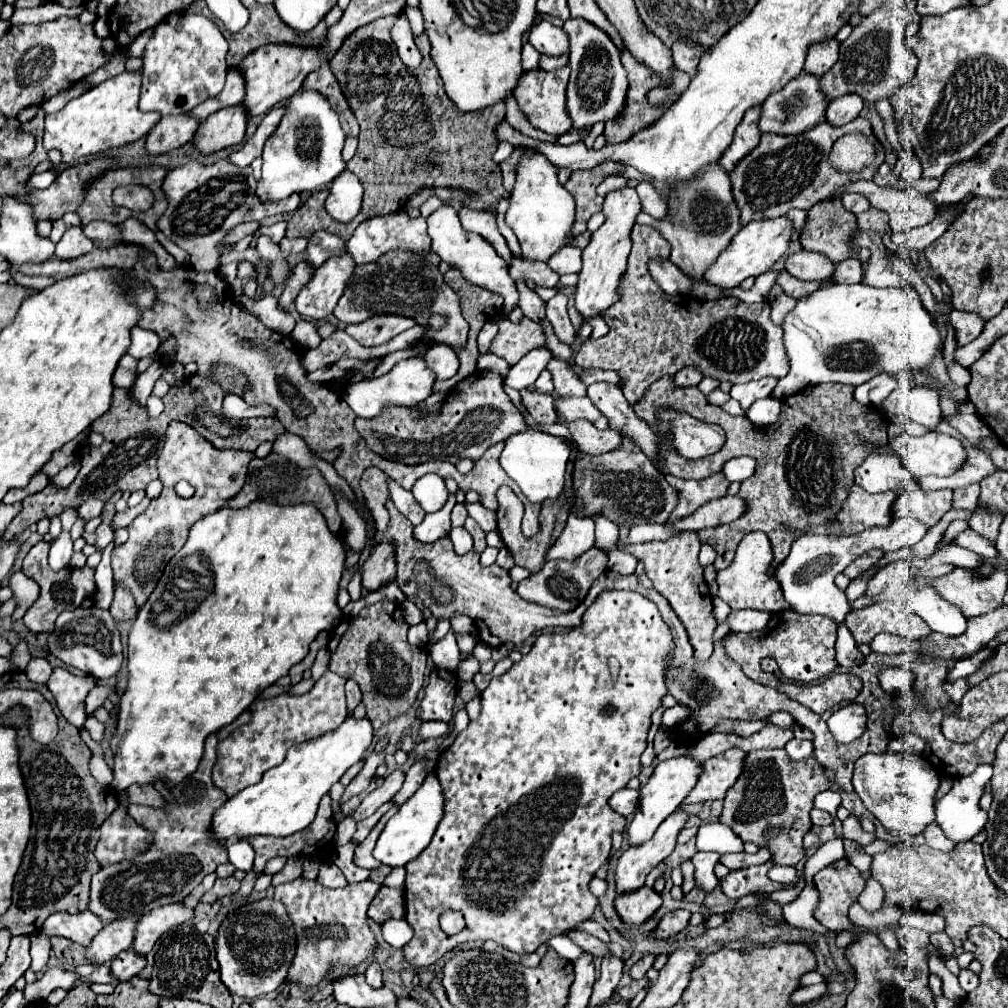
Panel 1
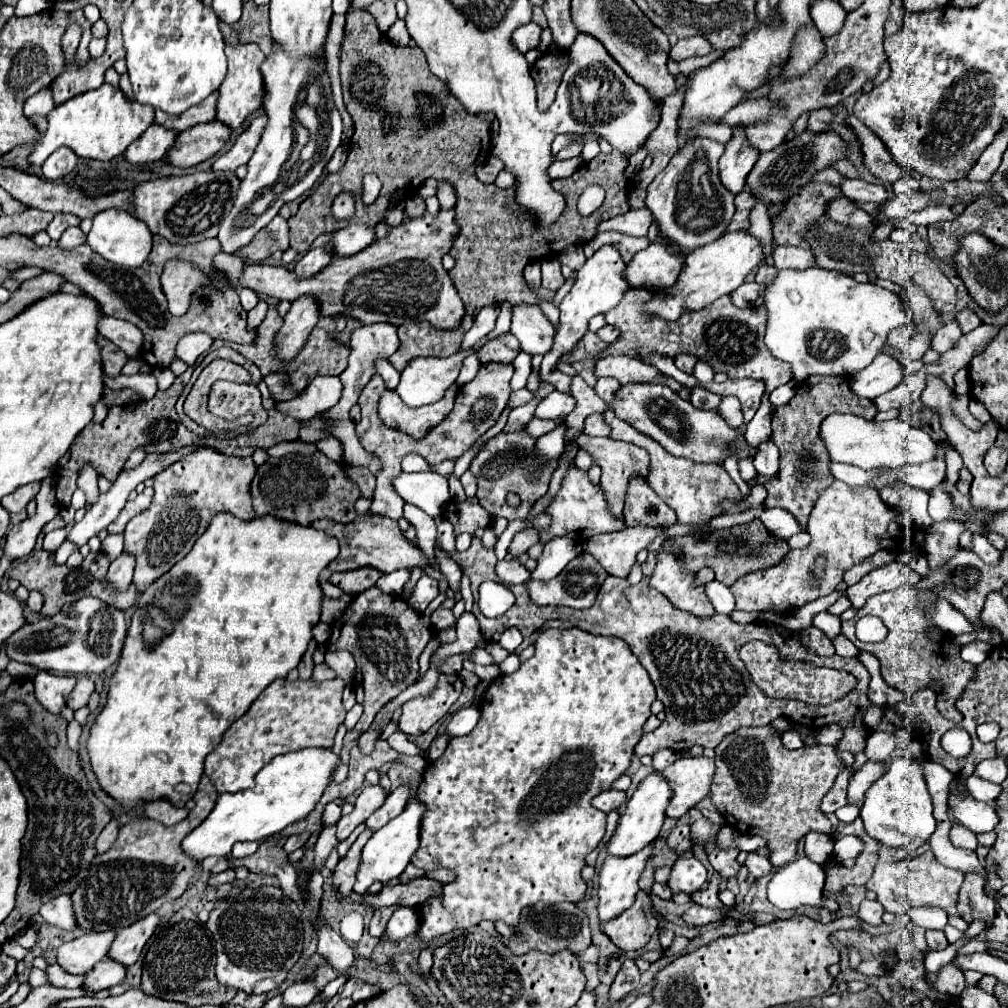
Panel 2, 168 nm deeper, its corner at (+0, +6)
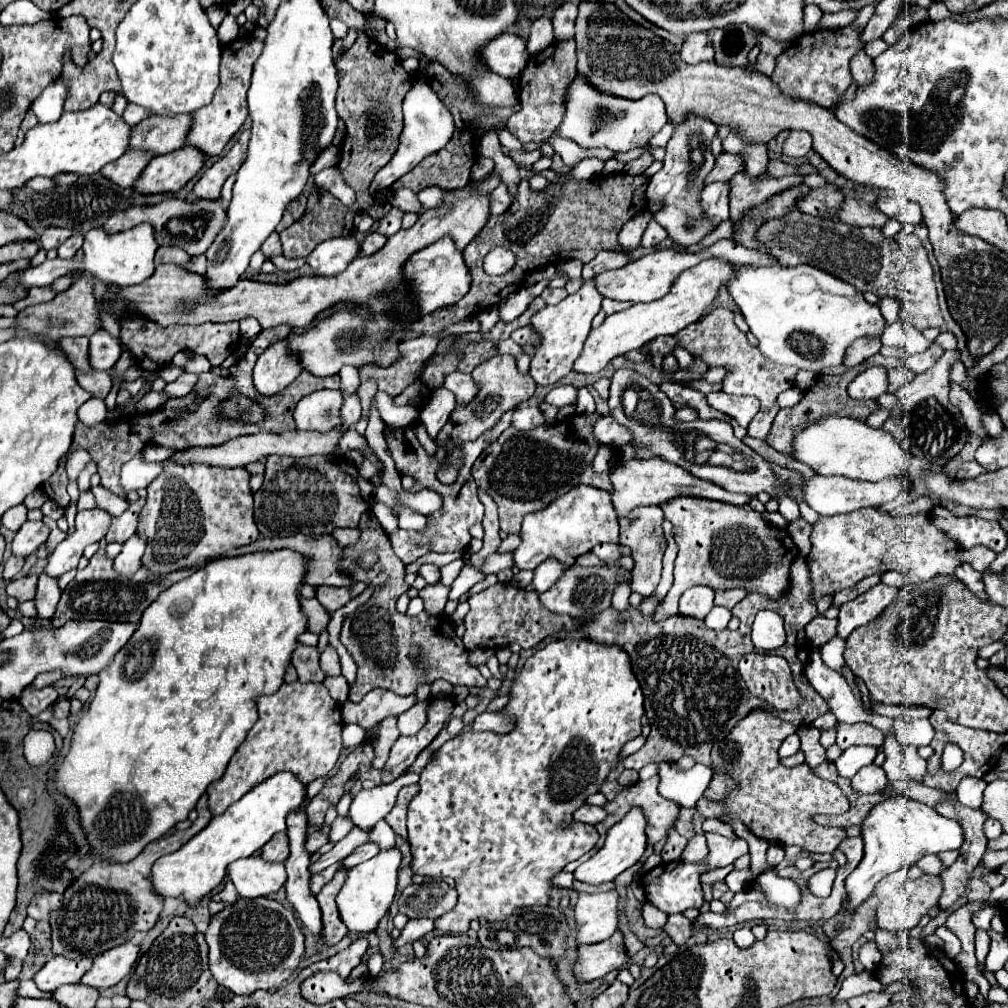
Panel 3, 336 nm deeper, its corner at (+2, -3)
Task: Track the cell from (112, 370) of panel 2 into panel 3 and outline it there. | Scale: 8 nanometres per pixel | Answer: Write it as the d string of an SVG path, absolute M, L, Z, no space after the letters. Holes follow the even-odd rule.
M61 338L59 340L59 348L65 352L65 356L69 358L69 362L83 370L89 372L89 360L87 360L87 350L89 350L89 338Z

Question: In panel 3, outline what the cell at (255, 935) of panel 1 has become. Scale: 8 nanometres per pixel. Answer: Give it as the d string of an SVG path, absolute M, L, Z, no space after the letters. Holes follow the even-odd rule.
M265 896L239 898L237 904L225 906L225 910L213 916L205 940L209 944L209 970L213 978L237 996L249 996L259 988L279 988L291 978L305 952L305 936L293 910Z

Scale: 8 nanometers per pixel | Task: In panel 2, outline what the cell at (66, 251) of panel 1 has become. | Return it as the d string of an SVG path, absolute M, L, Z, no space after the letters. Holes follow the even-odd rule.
M71 227L63 233L63 237L59 239L59 247L61 249L73 249L75 245L83 245L85 243L85 233L81 231L81 227Z

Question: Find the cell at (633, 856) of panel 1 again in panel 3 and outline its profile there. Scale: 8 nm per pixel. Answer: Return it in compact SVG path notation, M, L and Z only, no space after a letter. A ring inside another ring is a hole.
M617 892L579 894L575 904L577 944L597 944L617 930Z

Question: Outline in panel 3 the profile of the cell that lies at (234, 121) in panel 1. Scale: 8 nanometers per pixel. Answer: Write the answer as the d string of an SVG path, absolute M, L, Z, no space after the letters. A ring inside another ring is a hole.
M183 146L165 156L155 156L131 186L137 194L175 194L203 166L205 154L193 146Z

